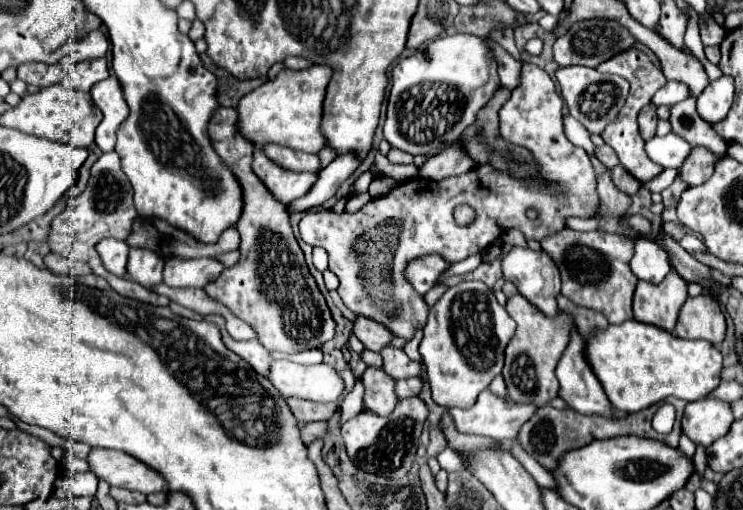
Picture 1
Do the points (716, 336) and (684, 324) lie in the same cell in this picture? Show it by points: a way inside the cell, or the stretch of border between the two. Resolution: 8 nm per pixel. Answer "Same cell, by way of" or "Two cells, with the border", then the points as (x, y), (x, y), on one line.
Same cell, by way of (715, 337)

